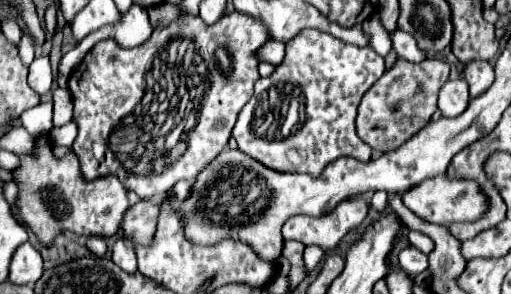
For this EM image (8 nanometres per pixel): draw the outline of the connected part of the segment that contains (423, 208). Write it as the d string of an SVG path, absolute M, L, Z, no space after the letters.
M446 173L436 175L432 179L424 179L414 189L402 195L404 205L416 213L420 219L436 225L450 227L452 223L472 223L480 219L488 211L488 197L480 191L478 183L472 179L450 179Z

